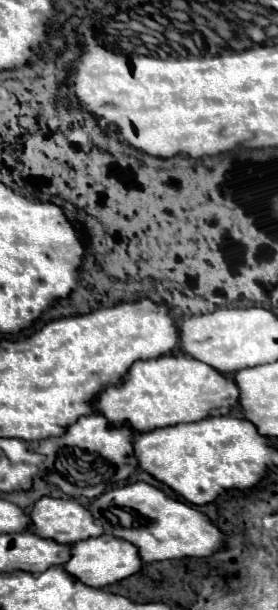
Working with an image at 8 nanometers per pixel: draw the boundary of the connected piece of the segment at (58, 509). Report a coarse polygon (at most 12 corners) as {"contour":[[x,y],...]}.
{"contour":[[78,500],[34,504],[34,534],[62,544],[104,534]]}

